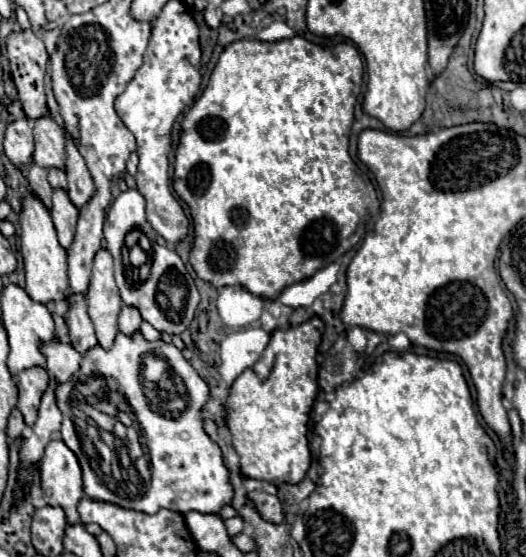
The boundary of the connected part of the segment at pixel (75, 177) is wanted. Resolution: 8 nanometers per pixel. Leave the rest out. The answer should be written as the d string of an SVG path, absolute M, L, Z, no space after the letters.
M67 139L65 173L67 173L67 181L69 181L69 189L67 189L69 199L77 209L83 209L95 195L95 183L93 183L91 173L85 167L83 157L79 155L79 151L71 139Z

